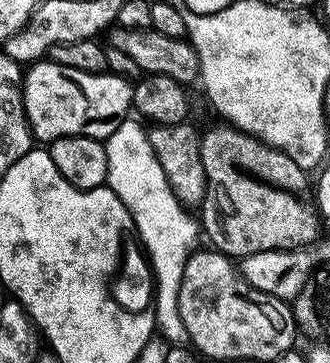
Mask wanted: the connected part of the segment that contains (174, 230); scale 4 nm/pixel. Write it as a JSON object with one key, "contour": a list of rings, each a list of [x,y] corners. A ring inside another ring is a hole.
{"contour":[[[129,117],[121,121],[103,148],[109,161],[106,186],[117,193],[125,209],[129,209],[135,222],[136,236],[153,272],[153,310],[158,334],[168,344],[186,344],[188,337],[185,321],[181,321],[179,312],[179,290],[187,258],[196,250],[195,238],[201,235],[200,224],[191,220],[187,212],[190,210],[179,202],[169,181],[165,181],[165,169],[161,169],[161,161],[157,161],[157,153],[153,153],[153,145],[149,145],[147,127],[138,118]]]}

